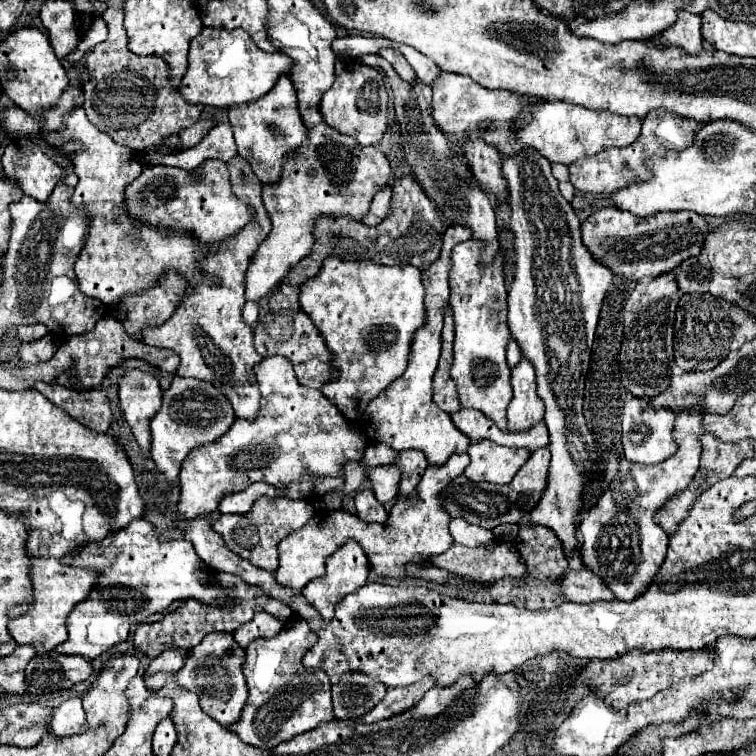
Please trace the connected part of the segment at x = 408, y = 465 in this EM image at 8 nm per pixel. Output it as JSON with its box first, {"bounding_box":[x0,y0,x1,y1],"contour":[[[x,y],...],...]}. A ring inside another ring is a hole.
{"bounding_box":[395,450,429,498],"contour":[[[405,450],[405,452],[401,452],[401,456],[395,464],[401,466],[403,476],[401,476],[401,484],[399,484],[399,496],[405,498],[415,490],[415,486],[419,484],[429,462],[421,450]]]}

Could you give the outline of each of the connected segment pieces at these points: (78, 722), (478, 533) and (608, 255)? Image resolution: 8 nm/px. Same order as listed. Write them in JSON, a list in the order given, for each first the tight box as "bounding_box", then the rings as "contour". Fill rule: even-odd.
[{"bounding_box":[51,698,87,738],"contour":[[[79,698],[67,700],[55,708],[53,720],[51,720],[53,734],[65,738],[73,734],[83,734],[85,730],[87,730],[87,718],[85,718],[85,710]]]},{"bounding_box":[449,518,493,546],"contour":[[[453,518],[449,528],[451,528],[451,536],[455,538],[455,542],[463,544],[463,546],[483,546],[489,540],[493,540],[491,530],[485,530],[481,526],[473,526],[473,524],[465,522],[463,518]]]},{"bounding_box":[583,206,707,280],"contour":[[[605,206],[595,210],[583,222],[583,242],[599,262],[613,272],[631,278],[645,280],[677,268],[683,260],[693,258],[701,252],[707,222],[699,214],[689,212],[661,212],[653,216],[635,216],[631,212]]]}]

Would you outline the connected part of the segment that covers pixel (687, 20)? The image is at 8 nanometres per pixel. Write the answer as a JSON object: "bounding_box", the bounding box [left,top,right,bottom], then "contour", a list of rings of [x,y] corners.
{"bounding_box":[655,14,703,56],"contour":[[[683,14],[677,18],[677,22],[667,28],[661,36],[655,38],[659,46],[677,46],[681,52],[689,56],[697,56],[703,50],[703,38],[701,38],[701,16],[697,14]]]}

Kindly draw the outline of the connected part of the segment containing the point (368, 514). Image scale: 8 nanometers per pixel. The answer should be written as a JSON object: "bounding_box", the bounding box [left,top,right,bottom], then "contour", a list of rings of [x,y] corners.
{"bounding_box":[355,490,387,522],"contour":[[[361,490],[355,494],[357,516],[365,522],[385,522],[387,510],[381,502],[377,502],[373,490]]]}

